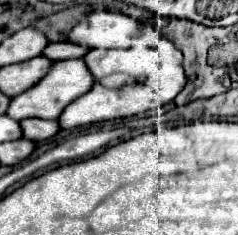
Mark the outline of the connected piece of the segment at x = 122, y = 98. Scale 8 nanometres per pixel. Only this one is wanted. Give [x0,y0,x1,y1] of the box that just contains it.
[58,41,186,129]

